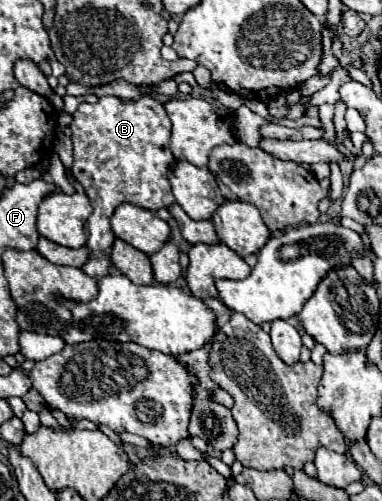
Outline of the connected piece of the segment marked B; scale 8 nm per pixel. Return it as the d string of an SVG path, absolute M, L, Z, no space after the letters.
M102 96L98 102L82 102L72 114L72 142L74 142L74 164L72 174L82 184L90 198L92 214L88 218L90 238L86 246L94 252L90 264L82 270L88 276L102 278L110 272L106 252L114 238L110 230L110 216L122 202L132 202L142 208L160 210L174 202L170 182L166 180L174 156L170 152L170 118L164 106L152 98L142 96L138 100L120 100L116 96Z

